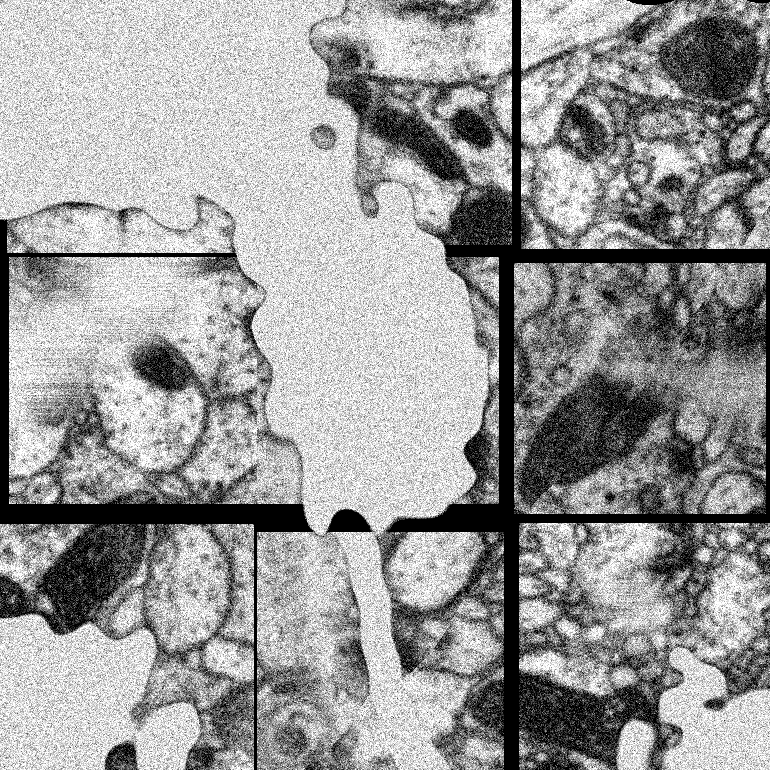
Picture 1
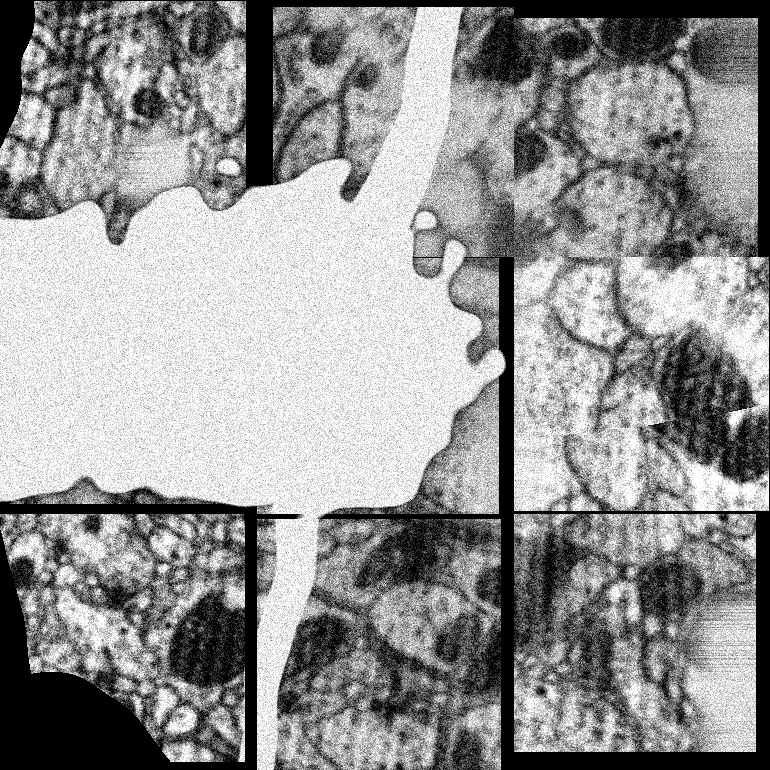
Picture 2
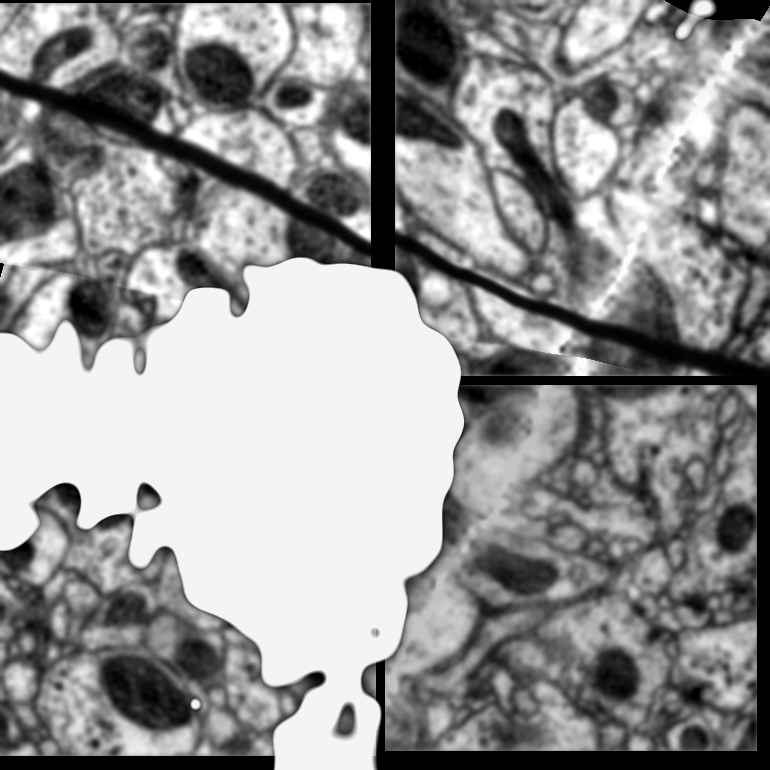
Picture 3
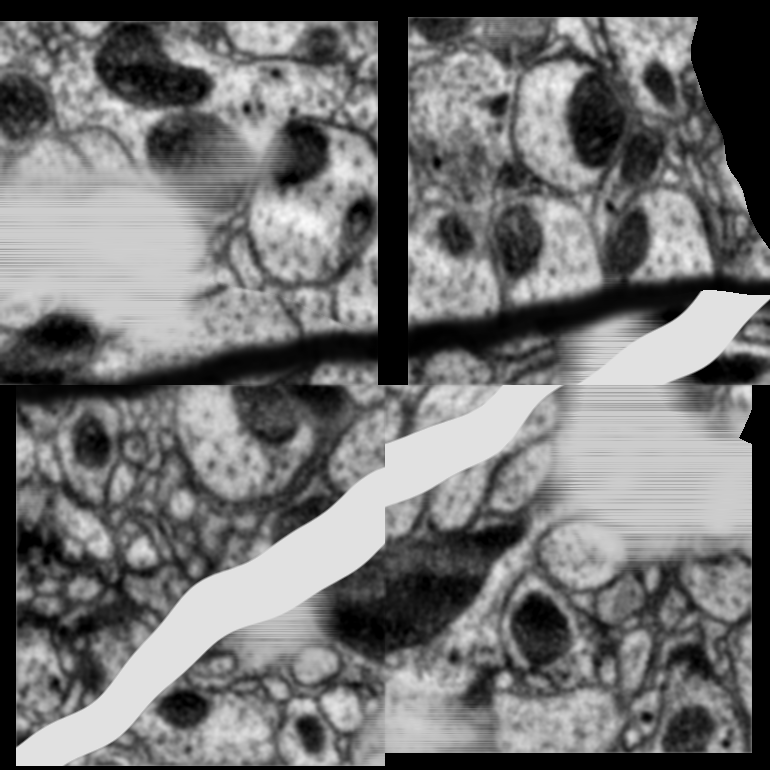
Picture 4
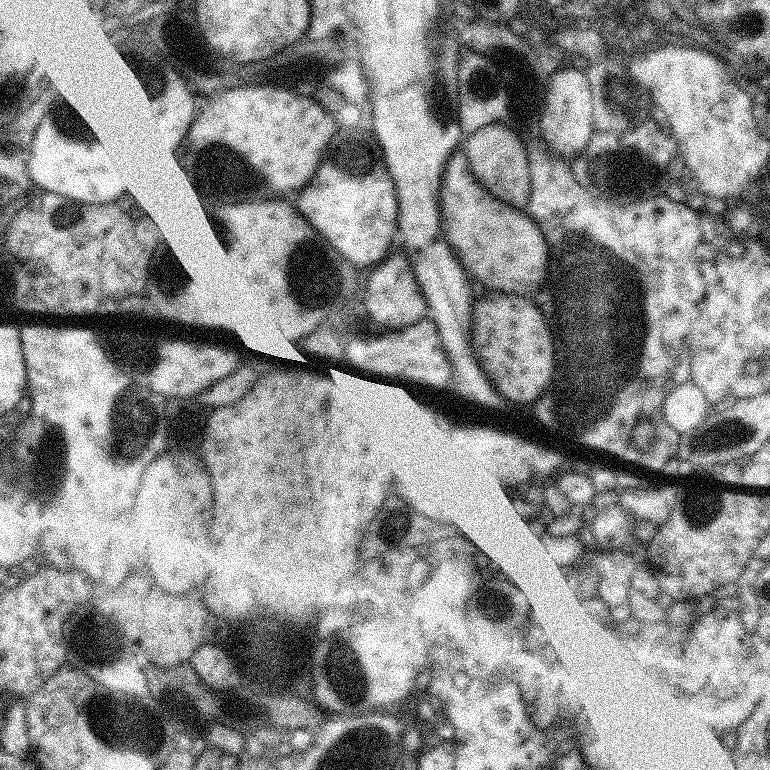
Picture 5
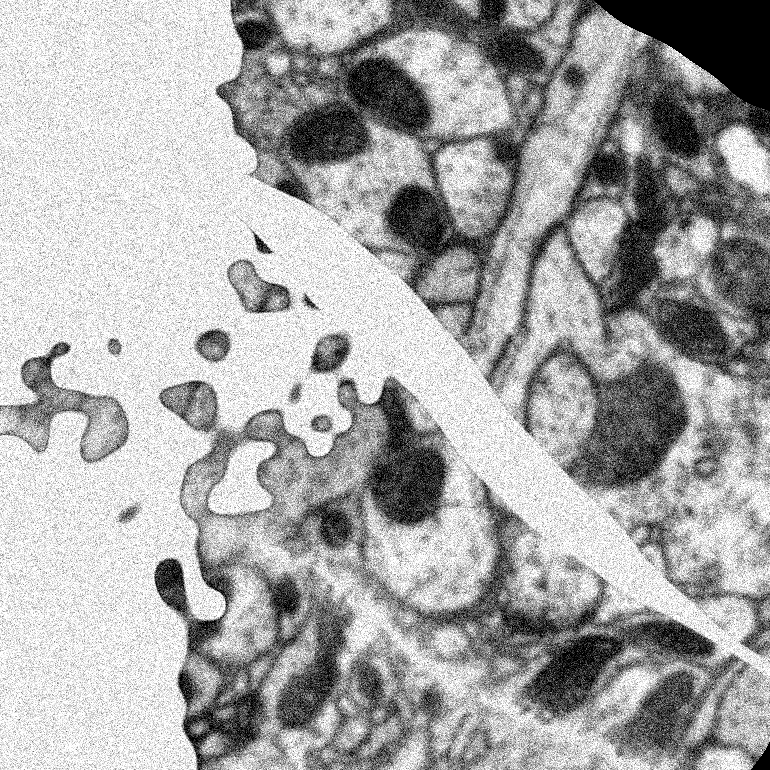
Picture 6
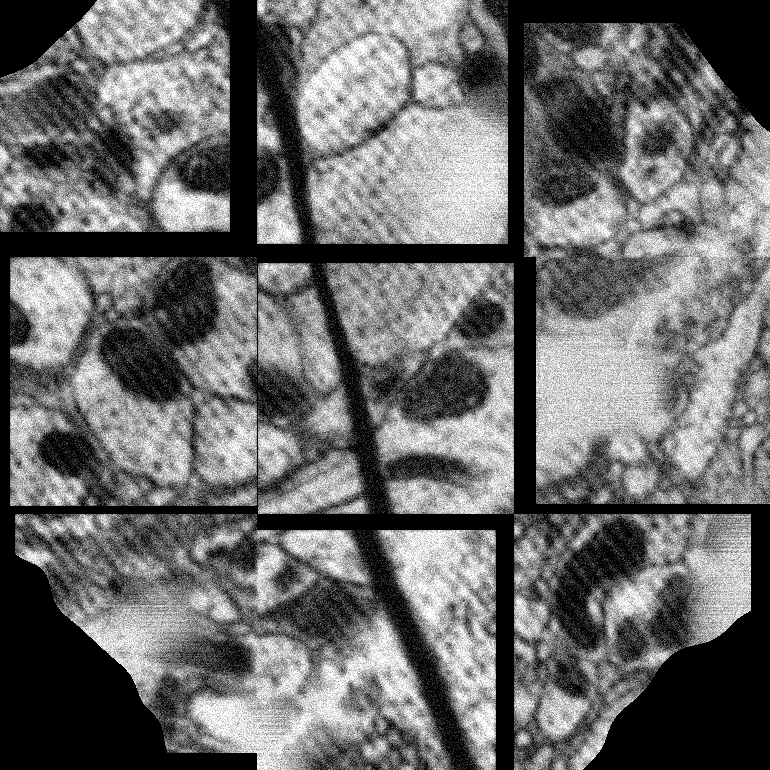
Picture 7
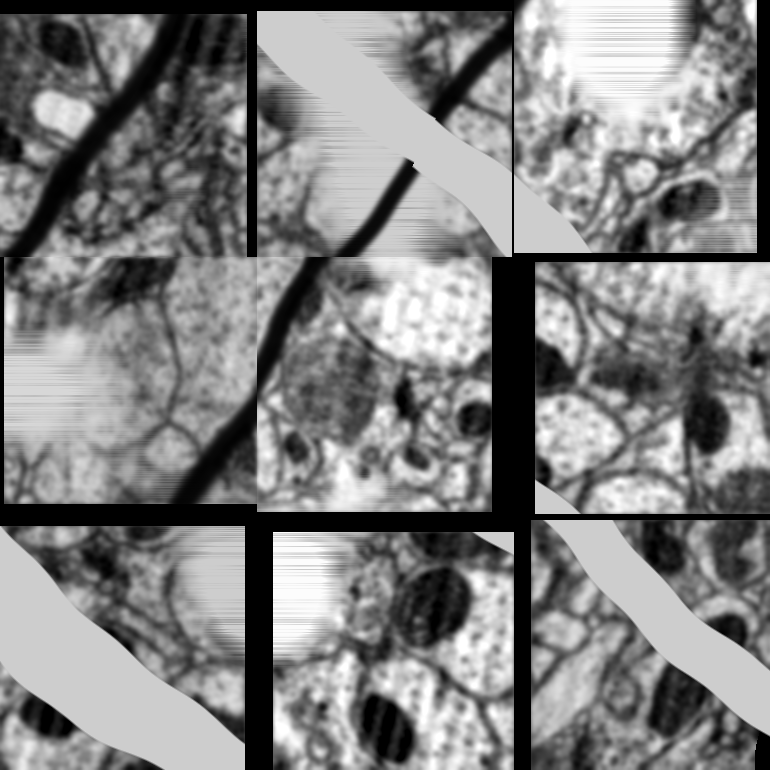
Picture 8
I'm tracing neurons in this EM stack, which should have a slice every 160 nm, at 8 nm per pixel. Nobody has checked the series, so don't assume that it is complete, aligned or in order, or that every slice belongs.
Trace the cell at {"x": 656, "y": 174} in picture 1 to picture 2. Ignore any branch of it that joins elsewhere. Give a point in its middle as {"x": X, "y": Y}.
{"x": 138, "y": 66}

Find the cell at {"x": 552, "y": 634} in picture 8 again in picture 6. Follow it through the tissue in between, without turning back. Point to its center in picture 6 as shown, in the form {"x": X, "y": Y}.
{"x": 450, "y": 639}

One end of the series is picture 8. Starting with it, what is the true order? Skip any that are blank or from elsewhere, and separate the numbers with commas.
8, 7, 6, 5, 4, 3, 2, 1

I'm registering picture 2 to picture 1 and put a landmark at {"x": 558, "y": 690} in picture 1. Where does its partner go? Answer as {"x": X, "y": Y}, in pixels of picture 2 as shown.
{"x": 306, "y": 625}

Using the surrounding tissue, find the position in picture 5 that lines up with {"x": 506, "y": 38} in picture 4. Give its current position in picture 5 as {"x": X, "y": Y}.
{"x": 7, "y": 202}

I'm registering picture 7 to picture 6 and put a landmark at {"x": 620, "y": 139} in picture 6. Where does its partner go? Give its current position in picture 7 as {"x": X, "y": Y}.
{"x": 188, "y": 576}

